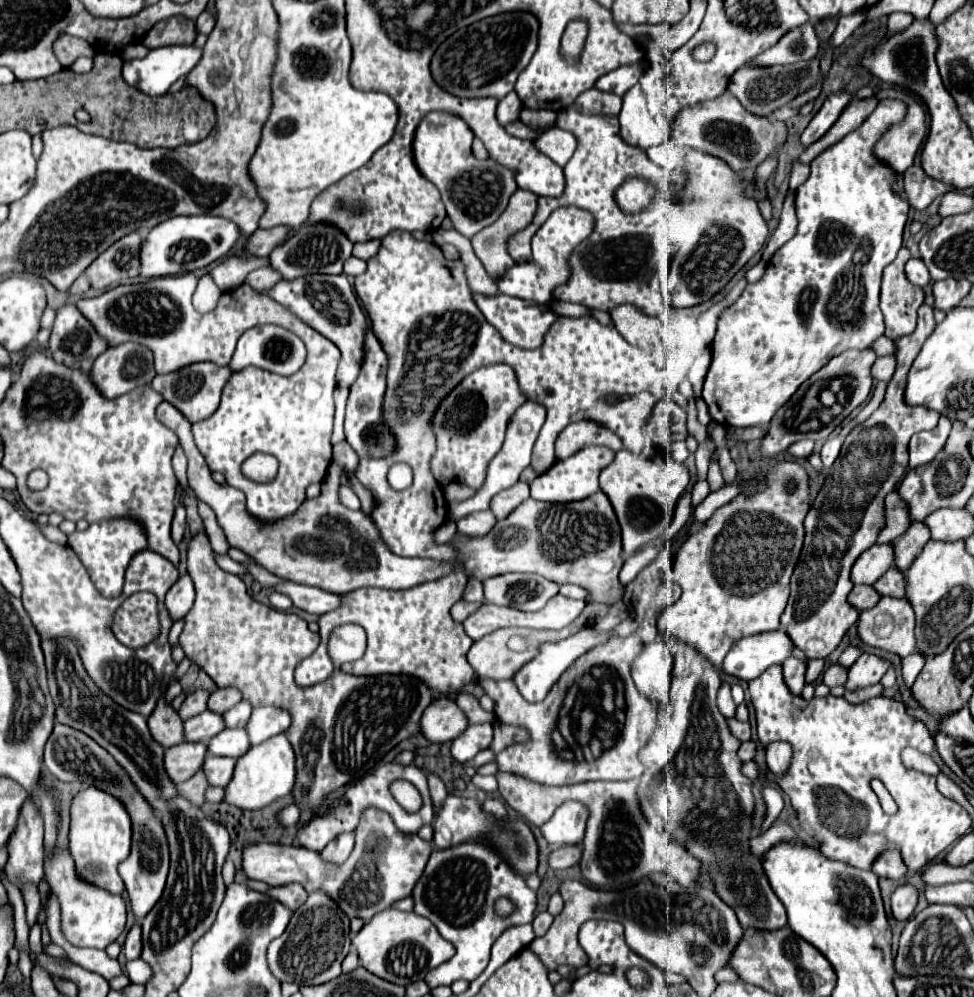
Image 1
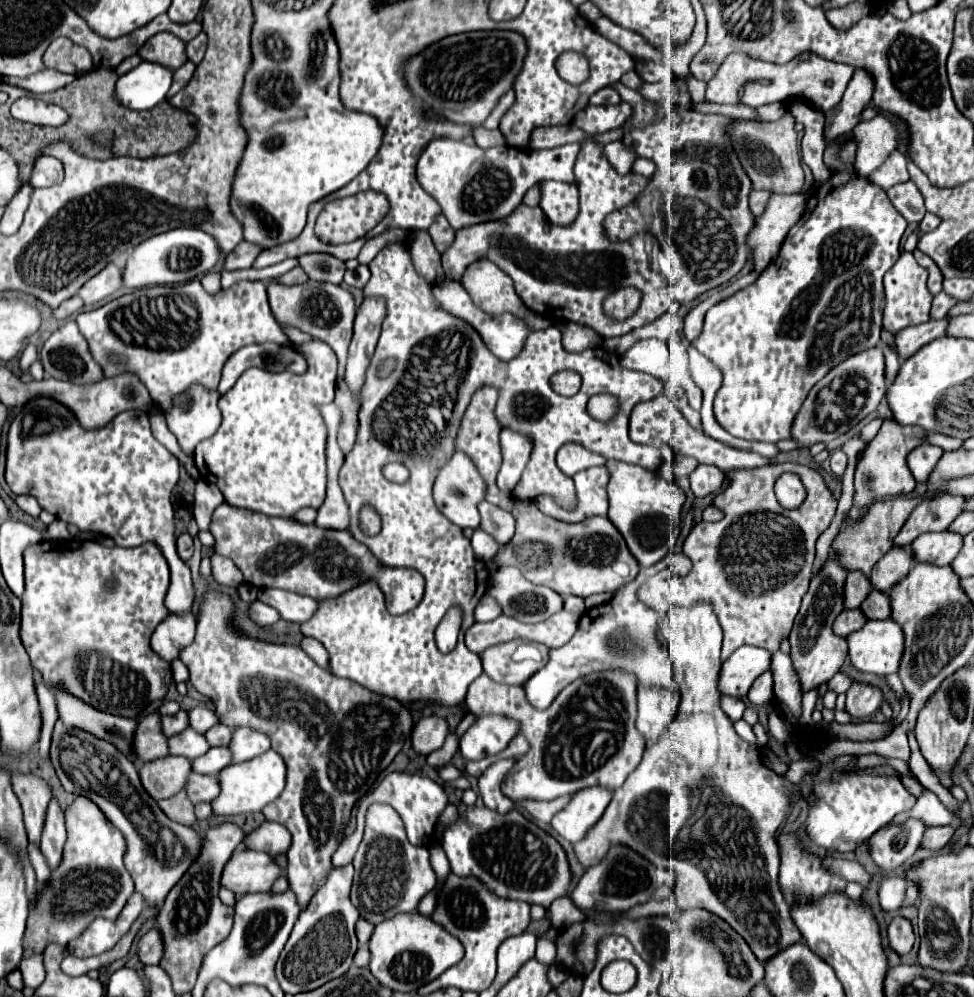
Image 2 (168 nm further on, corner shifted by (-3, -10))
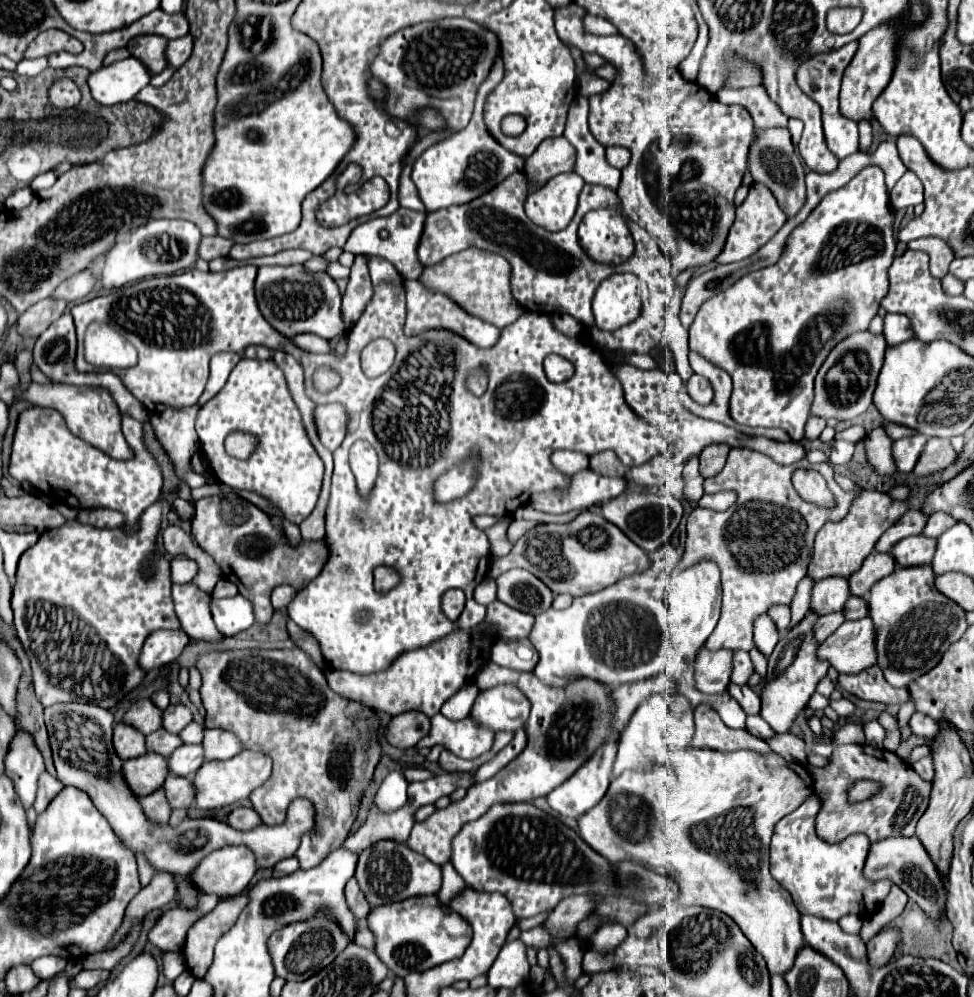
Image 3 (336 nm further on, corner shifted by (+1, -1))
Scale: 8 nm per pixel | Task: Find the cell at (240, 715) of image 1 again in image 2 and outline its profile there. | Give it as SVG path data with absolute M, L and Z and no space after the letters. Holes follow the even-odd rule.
M218 723L216 727L208 729L208 731L204 733L204 737L208 739L208 743L210 743L212 747L216 747L216 745L228 745L230 739L232 739L232 731L234 731L234 727L224 727L222 723Z

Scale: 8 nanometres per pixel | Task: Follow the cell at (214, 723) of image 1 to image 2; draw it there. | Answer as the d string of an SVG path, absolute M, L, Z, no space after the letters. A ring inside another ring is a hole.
M190 727L184 729L180 735L170 737L168 745L170 745L170 755L182 755L188 759L196 759L210 749L208 739L204 739L202 733L192 731Z

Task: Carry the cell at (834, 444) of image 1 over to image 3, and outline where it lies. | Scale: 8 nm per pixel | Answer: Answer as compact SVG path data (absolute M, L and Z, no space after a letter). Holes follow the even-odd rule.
M836 440L832 444L832 452L830 452L830 462L832 464L848 464L850 458L854 454L854 444L852 442L844 442L844 440Z

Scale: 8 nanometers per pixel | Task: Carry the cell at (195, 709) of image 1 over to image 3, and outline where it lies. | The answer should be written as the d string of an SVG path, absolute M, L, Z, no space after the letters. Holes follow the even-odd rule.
M142 698L130 706L130 710L124 714L122 722L136 726L136 730L140 730L142 734L150 734L154 730L160 730L162 710L156 708L148 698Z

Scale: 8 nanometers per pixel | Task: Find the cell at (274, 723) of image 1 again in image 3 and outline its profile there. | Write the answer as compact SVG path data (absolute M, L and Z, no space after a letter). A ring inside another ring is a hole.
M204 730L204 760L228 760L242 752L238 738L226 730Z

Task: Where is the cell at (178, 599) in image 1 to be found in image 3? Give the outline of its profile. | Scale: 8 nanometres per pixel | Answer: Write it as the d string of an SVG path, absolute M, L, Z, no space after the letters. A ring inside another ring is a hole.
M158 630L152 632L140 652L140 668L150 672L154 668L162 668L172 664L188 644L188 634L176 630Z

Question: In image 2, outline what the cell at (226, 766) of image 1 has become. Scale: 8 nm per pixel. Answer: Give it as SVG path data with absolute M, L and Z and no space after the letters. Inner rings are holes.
M192 773L186 783L186 791L190 801L200 803L200 801L214 801L220 793L220 781L218 775L196 775Z

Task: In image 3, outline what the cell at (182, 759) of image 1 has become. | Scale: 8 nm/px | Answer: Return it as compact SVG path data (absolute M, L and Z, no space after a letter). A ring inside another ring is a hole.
M148 752L140 758L124 762L124 780L128 782L128 786L132 786L132 792L136 796L148 796L154 790L162 788L166 776L166 758L160 754Z

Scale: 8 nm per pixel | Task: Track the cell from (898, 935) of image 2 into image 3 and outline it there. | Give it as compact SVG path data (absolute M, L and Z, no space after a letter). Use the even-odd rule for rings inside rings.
M892 928L882 930L866 946L868 948L868 962L872 962L872 966L886 966L890 962L890 958L894 956L898 940L900 940L898 930L892 930Z

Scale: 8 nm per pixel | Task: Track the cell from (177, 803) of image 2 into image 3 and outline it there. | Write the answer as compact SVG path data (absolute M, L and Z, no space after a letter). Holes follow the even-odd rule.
M158 788L156 792L152 792L148 796L142 796L140 806L142 806L144 814L148 814L148 818L154 818L154 822L164 822L164 824L168 822L170 812L172 812L162 788Z

